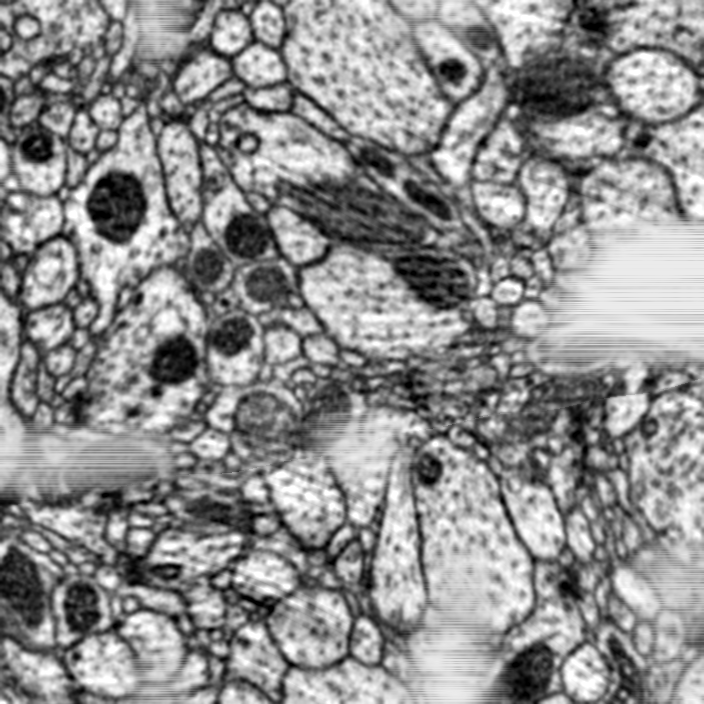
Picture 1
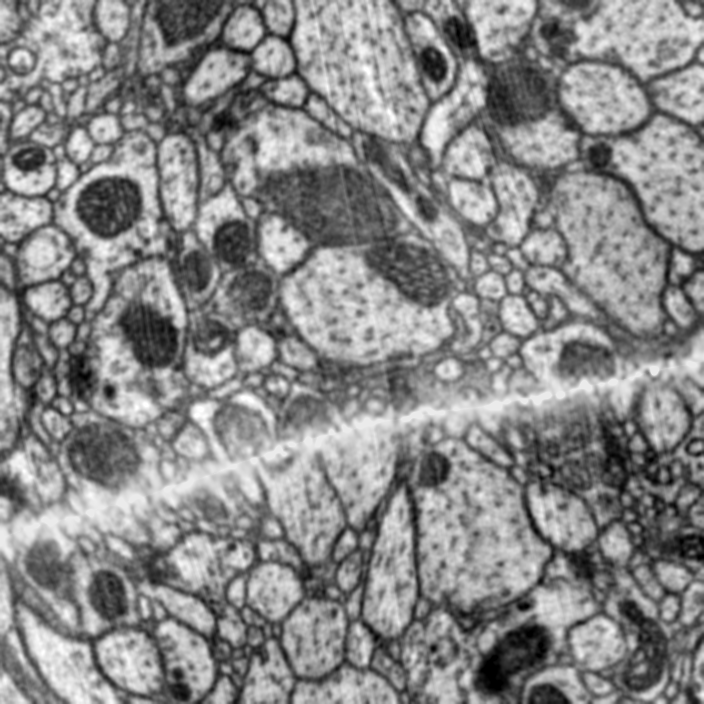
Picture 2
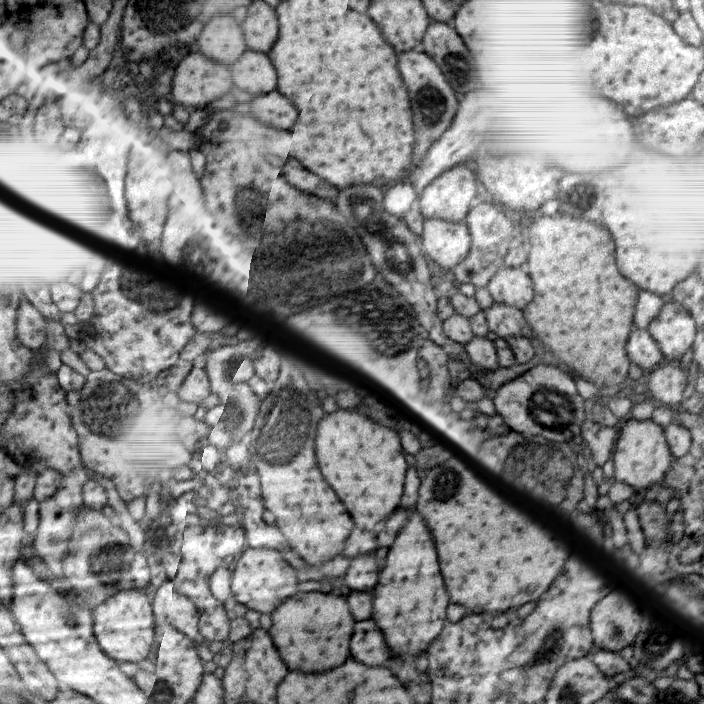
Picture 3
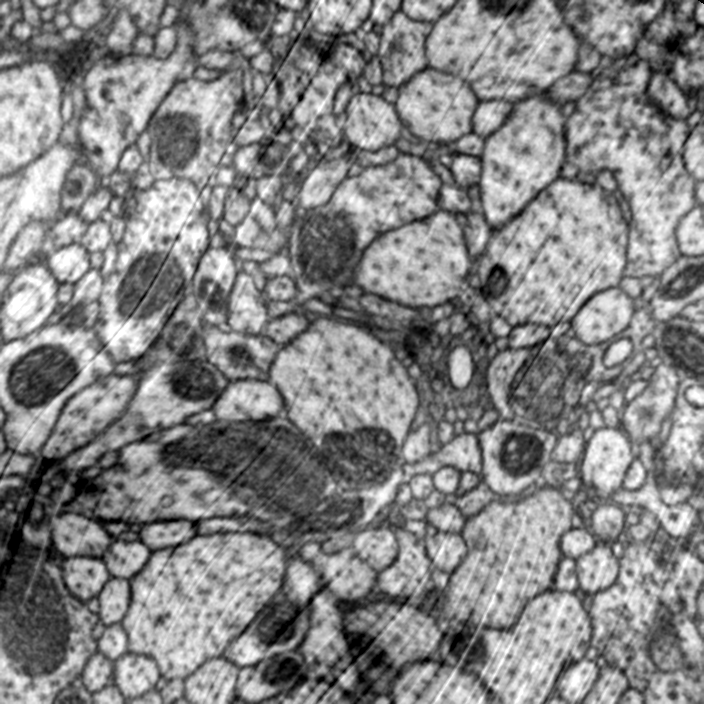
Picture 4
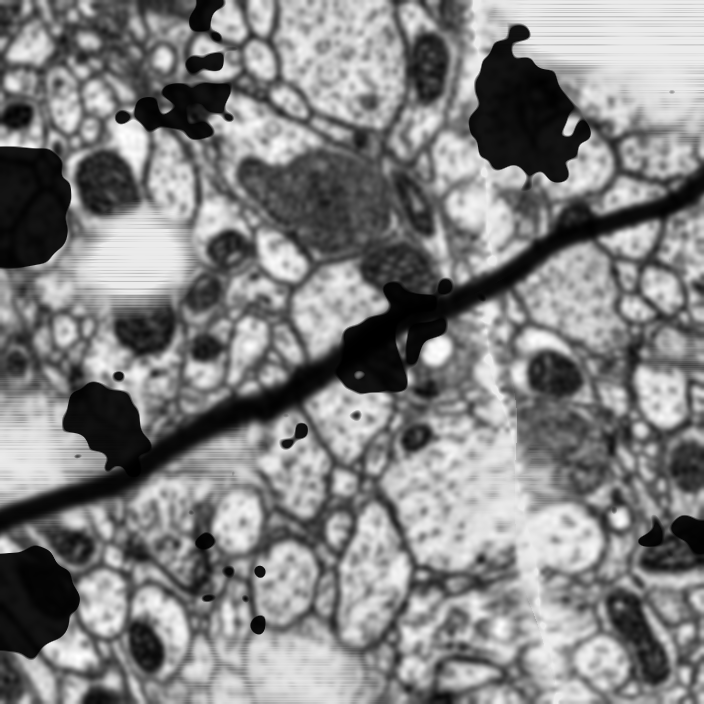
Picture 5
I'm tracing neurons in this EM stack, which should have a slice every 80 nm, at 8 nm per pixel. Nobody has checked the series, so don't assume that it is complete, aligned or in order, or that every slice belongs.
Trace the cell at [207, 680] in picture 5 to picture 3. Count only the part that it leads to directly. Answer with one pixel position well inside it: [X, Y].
[208, 702]

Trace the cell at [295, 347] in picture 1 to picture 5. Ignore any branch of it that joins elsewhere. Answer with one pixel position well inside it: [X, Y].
[252, 335]

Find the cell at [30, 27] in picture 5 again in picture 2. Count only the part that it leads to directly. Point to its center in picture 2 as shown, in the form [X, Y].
[26, 121]

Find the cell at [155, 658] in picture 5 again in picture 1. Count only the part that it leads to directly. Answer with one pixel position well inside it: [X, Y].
[161, 648]

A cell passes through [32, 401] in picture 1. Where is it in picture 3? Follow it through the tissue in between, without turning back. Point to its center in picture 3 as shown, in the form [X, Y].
[31, 324]

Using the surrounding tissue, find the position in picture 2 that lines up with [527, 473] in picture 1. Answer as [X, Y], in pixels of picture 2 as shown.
[561, 484]

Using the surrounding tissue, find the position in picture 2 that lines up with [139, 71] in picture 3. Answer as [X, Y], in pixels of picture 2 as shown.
[158, 72]

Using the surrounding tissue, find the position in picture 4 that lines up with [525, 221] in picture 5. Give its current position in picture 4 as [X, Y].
[436, 585]

